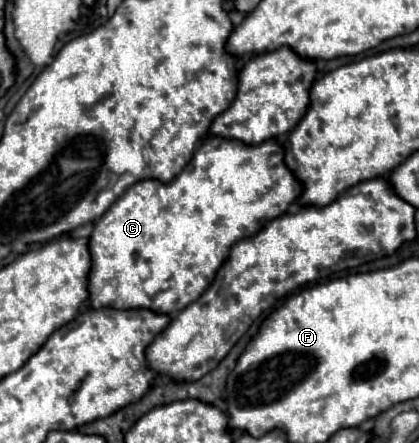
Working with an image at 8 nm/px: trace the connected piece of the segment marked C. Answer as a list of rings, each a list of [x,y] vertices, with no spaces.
[[[208,137],[204,143],[198,145],[192,161],[182,169],[182,173],[178,173],[172,181],[162,183],[158,179],[144,179],[134,183],[120,199],[116,199],[116,203],[96,221],[94,233],[90,237],[90,255],[92,255],[92,269],[90,269],[90,303],[92,307],[116,307],[116,309],[130,309],[130,307],[148,307],[160,313],[168,313],[168,315],[178,315],[188,303],[196,301],[206,289],[208,283],[212,283],[212,279],[216,277],[216,271],[222,267],[224,259],[228,259],[230,249],[234,243],[238,243],[240,239],[246,239],[248,235],[256,235],[256,231],[260,229],[260,223],[264,219],[272,219],[272,215],[282,215],[284,211],[288,211],[288,207],[292,205],[292,201],[296,201],[302,195],[302,183],[296,179],[296,175],[288,169],[286,161],[284,161],[284,147],[276,141],[276,139],[268,139],[264,143],[258,145],[246,145],[238,139],[224,139],[224,137]]]

